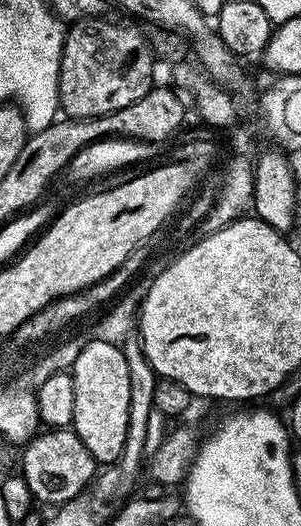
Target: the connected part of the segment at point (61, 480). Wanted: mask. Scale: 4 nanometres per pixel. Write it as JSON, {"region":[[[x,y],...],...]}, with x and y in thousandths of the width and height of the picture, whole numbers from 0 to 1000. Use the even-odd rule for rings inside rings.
{"region":[[[153,816],[70,852],[73,911],[86,926],[140,956],[203,960],[239,952],[312,918],[319,882],[243,816]]]}

